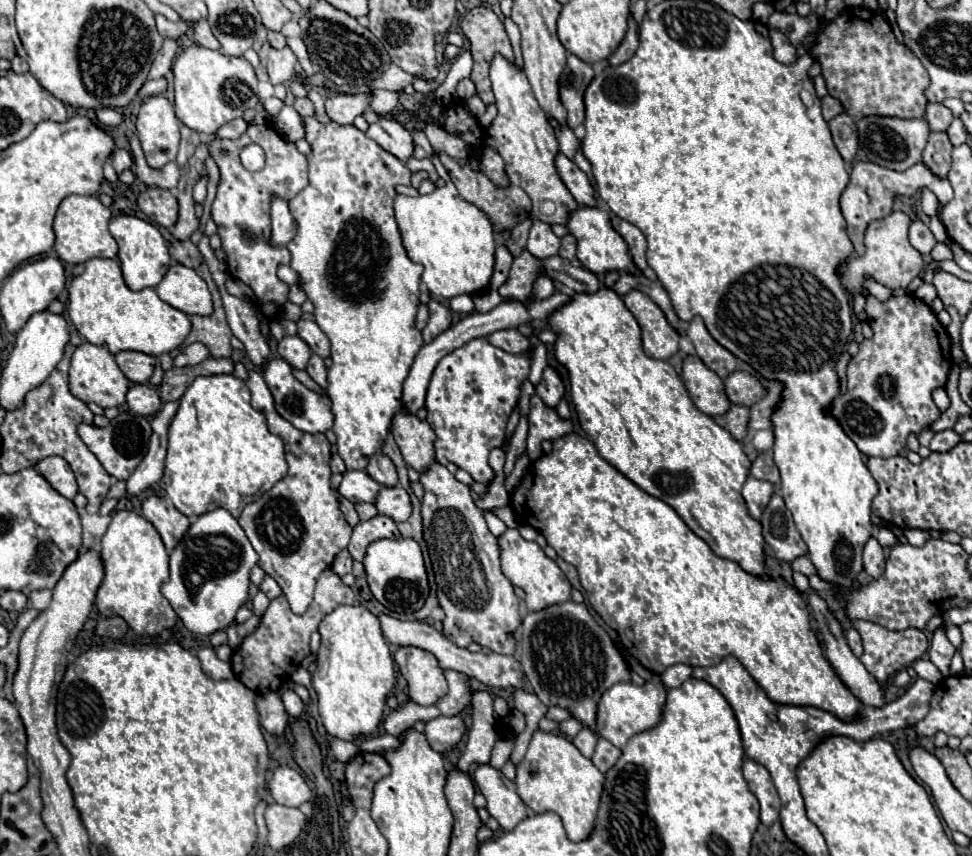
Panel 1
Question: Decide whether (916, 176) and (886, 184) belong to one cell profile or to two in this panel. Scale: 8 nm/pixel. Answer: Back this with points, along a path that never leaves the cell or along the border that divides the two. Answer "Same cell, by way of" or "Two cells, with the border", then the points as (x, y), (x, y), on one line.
Same cell, by way of (900, 180)

